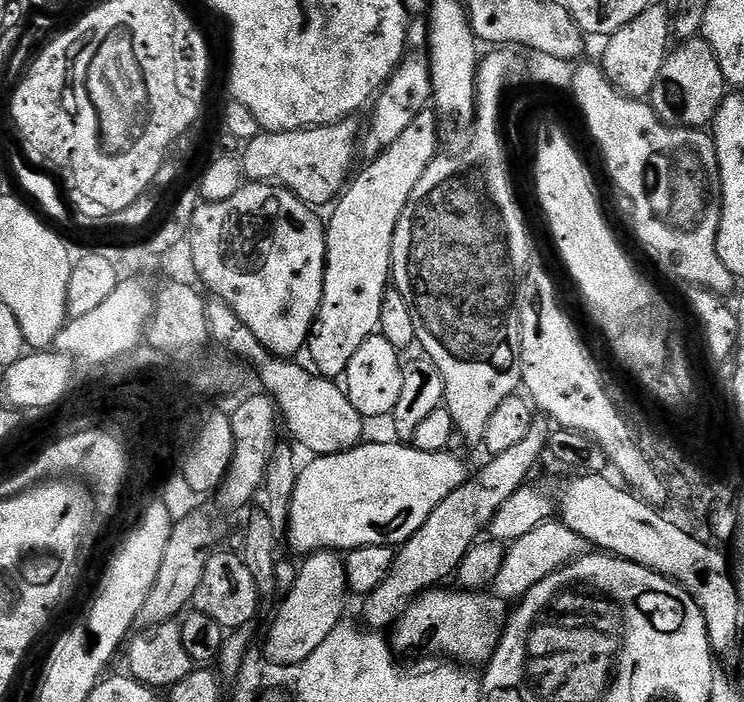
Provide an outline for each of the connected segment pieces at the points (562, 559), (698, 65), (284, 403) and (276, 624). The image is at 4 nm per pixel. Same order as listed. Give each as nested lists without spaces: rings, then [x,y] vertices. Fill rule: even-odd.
[[[545,522],[540,524],[530,534],[522,534],[522,538],[511,541],[507,545],[502,562],[502,570],[498,570],[494,581],[495,595],[505,602],[519,601],[542,578],[554,574],[566,564],[571,564],[577,556],[586,552],[586,542],[574,530],[570,530],[562,522]]]
[[[697,38],[677,43],[664,57],[664,65],[658,74],[658,82],[654,82],[652,87],[650,103],[664,123],[675,124],[677,128],[704,130],[716,119],[716,112],[720,109],[725,95],[726,81],[722,74],[722,66],[718,66],[718,58],[714,58],[714,50],[710,50],[708,43],[702,38]]]
[[[209,301],[206,310],[209,337],[219,347],[232,353],[236,360],[250,366],[251,371],[261,379],[263,391],[276,403],[283,427],[285,424],[289,434],[306,451],[312,452],[308,454],[313,457],[338,454],[355,448],[365,439],[365,417],[358,410],[354,410],[347,391],[335,379],[325,378],[307,367],[304,369],[300,364],[292,364],[296,362],[277,358],[267,352],[256,341],[249,328],[224,303]]]
[[[332,550],[311,553],[305,560],[308,561],[299,565],[293,588],[283,593],[284,601],[268,628],[262,656],[269,665],[281,664],[284,668],[300,665],[345,619],[344,595],[350,592],[345,561]]]

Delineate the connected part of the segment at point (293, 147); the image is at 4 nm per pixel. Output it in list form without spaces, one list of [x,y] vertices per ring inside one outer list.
[[[347,119],[339,124],[323,124],[321,128],[299,128],[297,132],[261,131],[243,145],[240,166],[249,181],[279,184],[309,206],[331,205],[349,183],[352,159],[358,156],[358,128],[352,123]]]

